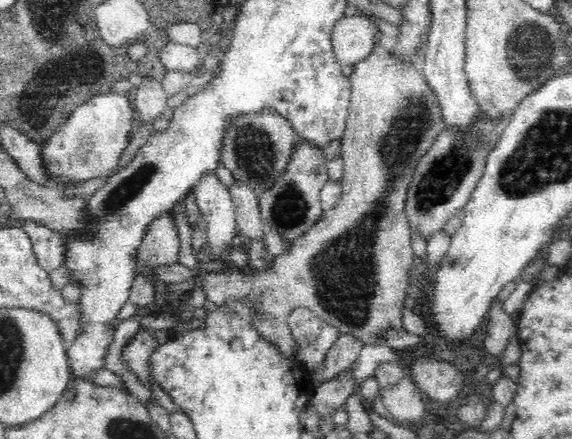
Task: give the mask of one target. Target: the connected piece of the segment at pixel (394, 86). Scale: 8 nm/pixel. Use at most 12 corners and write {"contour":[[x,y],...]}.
{"contour":[[380,37],[354,65],[342,195],[268,271],[200,285],[292,356],[308,307],[364,345],[403,327],[406,199],[446,129],[421,65]]}

